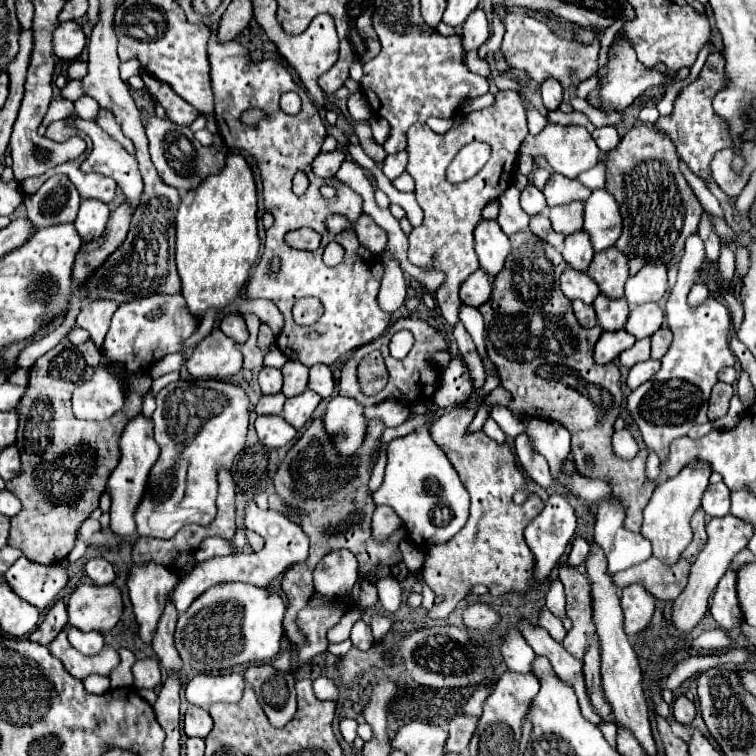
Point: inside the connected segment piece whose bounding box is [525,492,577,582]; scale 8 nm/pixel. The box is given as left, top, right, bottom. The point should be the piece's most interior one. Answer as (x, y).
(548, 535)

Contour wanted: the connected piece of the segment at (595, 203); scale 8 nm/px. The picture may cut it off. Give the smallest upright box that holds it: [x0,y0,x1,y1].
[585,190,621,252]

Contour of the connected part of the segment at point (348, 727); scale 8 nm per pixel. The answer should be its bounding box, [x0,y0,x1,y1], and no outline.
[339,718,357,742]

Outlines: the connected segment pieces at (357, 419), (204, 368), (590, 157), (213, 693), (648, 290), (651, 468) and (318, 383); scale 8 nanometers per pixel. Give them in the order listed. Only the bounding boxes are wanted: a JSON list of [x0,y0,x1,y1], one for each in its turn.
[[323,396,367,458],[185,328,243,378],[521,124,599,178],[185,674,245,710],[625,264,667,306],[645,450,659,482],[309,364,335,398]]

